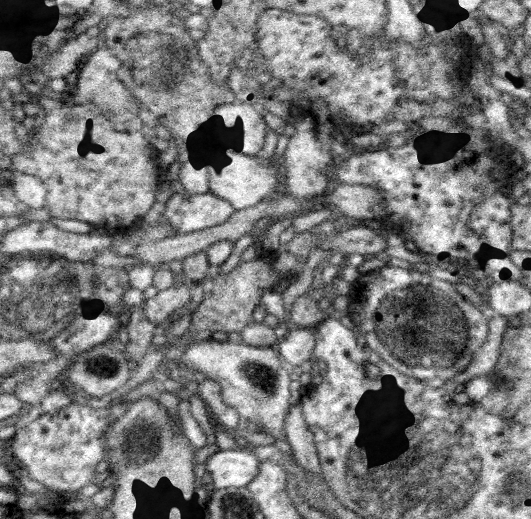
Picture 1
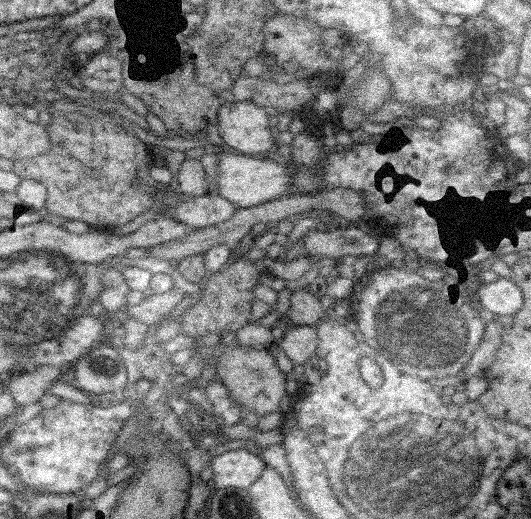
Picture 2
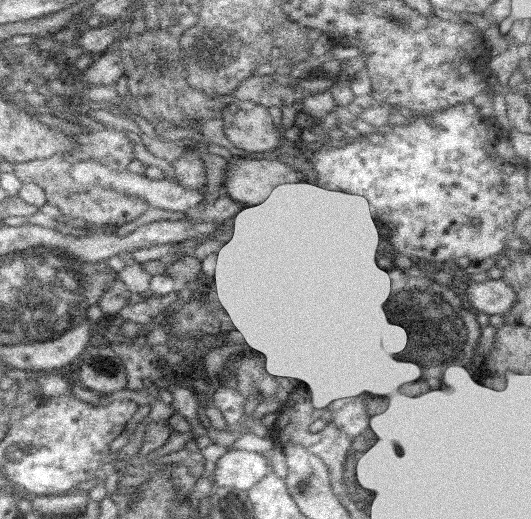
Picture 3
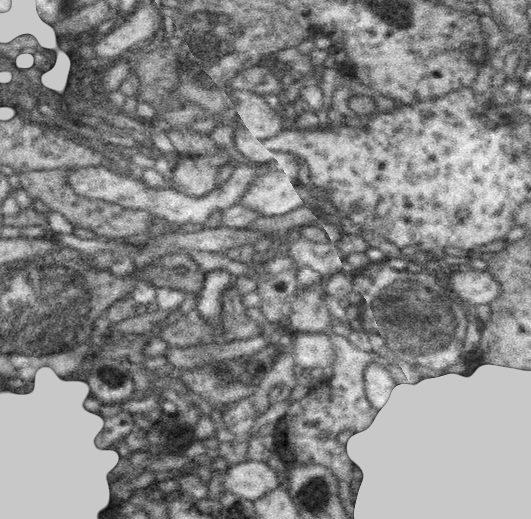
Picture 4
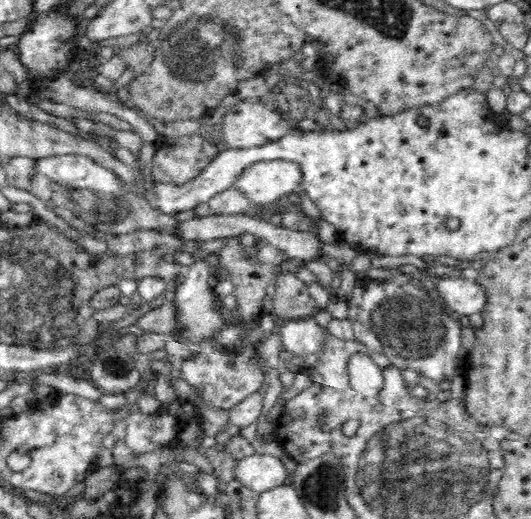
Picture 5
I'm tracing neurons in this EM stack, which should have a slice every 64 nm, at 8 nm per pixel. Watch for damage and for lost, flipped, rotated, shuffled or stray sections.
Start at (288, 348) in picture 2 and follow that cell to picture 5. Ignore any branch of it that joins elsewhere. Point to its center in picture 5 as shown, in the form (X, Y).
(304, 337)

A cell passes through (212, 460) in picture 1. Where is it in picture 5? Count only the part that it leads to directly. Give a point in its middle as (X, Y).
(259, 472)

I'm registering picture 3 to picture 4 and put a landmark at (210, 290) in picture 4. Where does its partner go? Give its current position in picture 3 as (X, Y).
(204, 280)

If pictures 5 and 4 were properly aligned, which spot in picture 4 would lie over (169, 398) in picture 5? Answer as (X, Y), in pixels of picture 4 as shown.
(164, 406)

